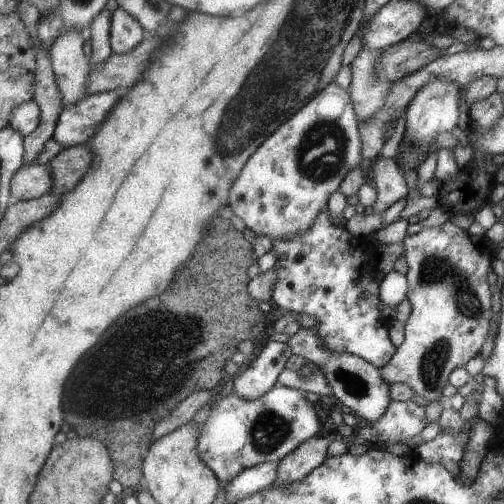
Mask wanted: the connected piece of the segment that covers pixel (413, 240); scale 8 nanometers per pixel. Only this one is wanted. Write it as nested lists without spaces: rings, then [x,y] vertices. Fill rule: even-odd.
[[[449,219],[437,227],[426,227],[418,233],[403,238],[407,271],[406,298],[411,311],[405,318],[404,339],[391,358],[379,368],[380,377],[387,384],[403,382],[415,395],[424,396],[428,402],[441,398],[441,389],[448,383],[449,373],[477,356],[487,337],[491,319],[491,297],[486,275],[491,270],[494,251],[484,236],[475,236],[453,225]]]

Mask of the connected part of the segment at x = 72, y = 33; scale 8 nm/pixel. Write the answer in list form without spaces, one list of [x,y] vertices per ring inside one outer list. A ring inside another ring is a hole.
[[[67,30],[53,40],[48,51],[63,107],[73,106],[75,102],[83,100],[86,96],[85,86],[87,86],[89,66],[88,59],[81,51],[86,33],[87,31]]]

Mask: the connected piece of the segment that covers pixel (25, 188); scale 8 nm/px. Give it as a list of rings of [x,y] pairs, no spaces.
[[[45,164],[21,166],[10,180],[9,203],[39,197],[51,186],[51,168]]]

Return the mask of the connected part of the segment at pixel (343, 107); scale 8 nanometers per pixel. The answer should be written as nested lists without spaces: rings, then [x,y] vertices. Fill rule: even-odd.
[[[331,80],[255,148],[229,188],[228,206],[257,236],[263,234],[271,241],[297,236],[313,224],[343,176],[359,164],[360,154],[351,98]]]

